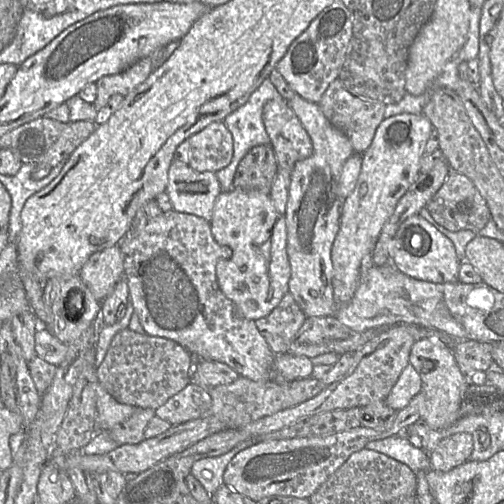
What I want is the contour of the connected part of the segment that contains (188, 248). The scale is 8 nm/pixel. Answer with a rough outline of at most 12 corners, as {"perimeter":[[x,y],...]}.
{"perimeter":[[175,210],[119,244],[149,336],[273,379],[275,354],[221,291],[231,257]]}

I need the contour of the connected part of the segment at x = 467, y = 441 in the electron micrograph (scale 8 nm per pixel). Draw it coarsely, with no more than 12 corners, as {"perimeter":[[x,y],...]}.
{"perimeter":[[455,433],[429,453],[432,469],[448,472],[470,459],[472,435]]}

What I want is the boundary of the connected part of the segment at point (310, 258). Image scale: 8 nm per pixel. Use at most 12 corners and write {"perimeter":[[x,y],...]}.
{"perimeter":[[317,103],[287,104],[312,154],[290,173],[288,292],[335,316],[337,187],[355,151]]}

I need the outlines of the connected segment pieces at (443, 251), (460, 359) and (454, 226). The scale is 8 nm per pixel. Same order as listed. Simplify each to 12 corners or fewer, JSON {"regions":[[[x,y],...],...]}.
{"regions":[[[420,214],[400,225],[389,257],[435,284],[459,281],[453,242]],[[459,340],[457,364],[468,378],[493,364],[489,342]],[[451,171],[426,208],[436,224],[478,235],[491,219],[474,183]]]}

